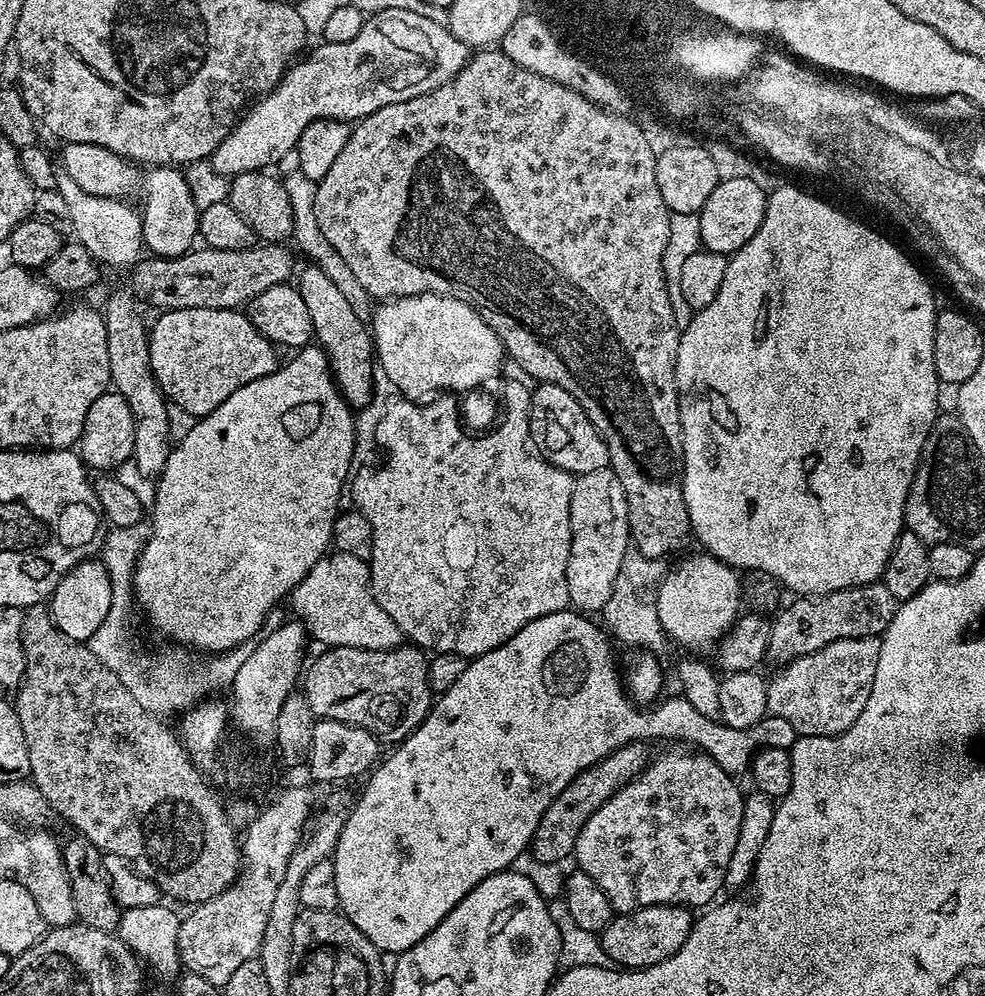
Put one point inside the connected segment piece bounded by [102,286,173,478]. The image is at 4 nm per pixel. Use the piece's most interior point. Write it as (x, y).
(126, 334)

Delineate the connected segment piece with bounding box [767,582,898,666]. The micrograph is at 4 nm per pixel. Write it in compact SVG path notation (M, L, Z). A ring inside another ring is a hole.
M882 582L843 588L837 592L827 592L824 596L796 598L793 601L789 608L788 605L781 607L771 621L772 629L770 630L767 659L773 660L776 666L786 665L791 660L796 660L806 654L814 654L814 650L822 650L826 646L830 646L830 642L849 640L850 638L866 638L867 636L879 638L884 635L886 626L890 626L898 607L894 594L890 594L890 590L886 590L886 586Z

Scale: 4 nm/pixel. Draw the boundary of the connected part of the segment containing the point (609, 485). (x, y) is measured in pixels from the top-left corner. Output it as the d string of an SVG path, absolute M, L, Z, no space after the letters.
M611 467L590 470L590 474L576 476L575 481L570 498L572 541L566 566L566 586L573 609L584 614L596 614L611 598L622 556L630 546L626 494Z

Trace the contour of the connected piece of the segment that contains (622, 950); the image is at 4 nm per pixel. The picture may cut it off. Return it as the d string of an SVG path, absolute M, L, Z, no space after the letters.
M655 904L613 915L598 937L602 950L613 965L624 970L639 970L669 960L686 942L693 923L694 916L689 909L679 904Z

